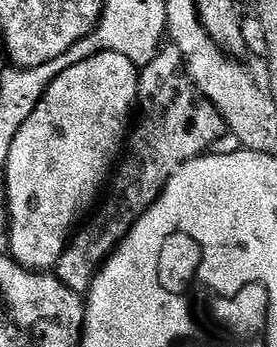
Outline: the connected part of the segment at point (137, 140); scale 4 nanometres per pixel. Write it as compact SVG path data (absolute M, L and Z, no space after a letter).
M171 44L163 45L158 55L141 67L138 76L138 106L140 114L142 110L142 120L139 126L137 123L133 127L124 153L113 171L105 195L106 203L104 198L93 217L71 237L56 267L56 277L69 290L83 296L89 295L94 276L102 263L117 250L128 232L132 232L136 220L140 220L140 216L152 208L154 201L164 192L170 177L184 163L213 151L216 140L227 133L226 122L220 112L198 91L187 74L180 48Z

